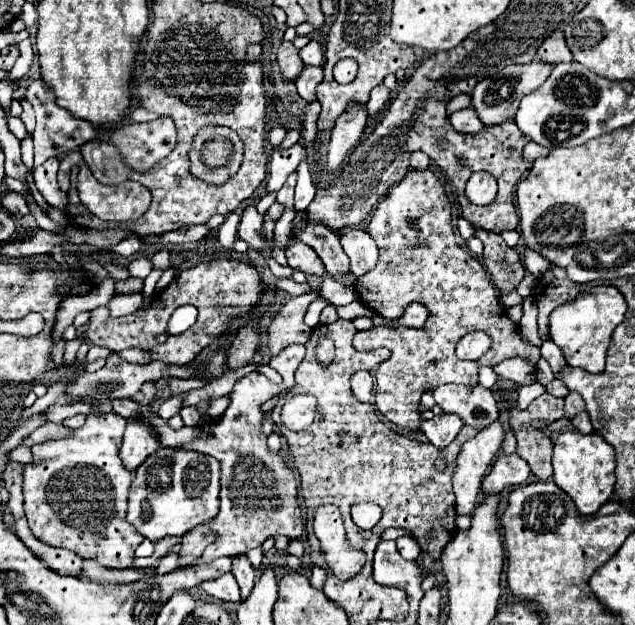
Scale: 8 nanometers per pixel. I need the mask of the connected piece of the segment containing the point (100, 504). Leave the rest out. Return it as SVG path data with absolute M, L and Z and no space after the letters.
M114 412L110 414L88 414L86 424L74 430L70 436L60 440L50 440L44 444L32 446L34 462L24 466L24 512L32 534L48 544L60 546L76 552L80 558L92 558L104 568L130 568L134 560L134 552L144 536L126 522L128 508L128 490L132 484L132 474L120 466L120 442L124 436L126 420Z

